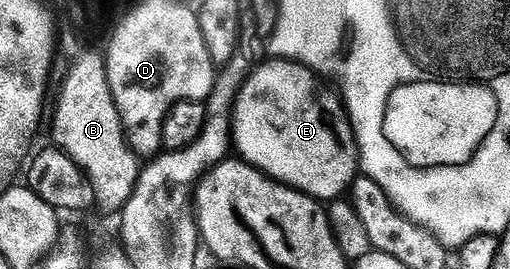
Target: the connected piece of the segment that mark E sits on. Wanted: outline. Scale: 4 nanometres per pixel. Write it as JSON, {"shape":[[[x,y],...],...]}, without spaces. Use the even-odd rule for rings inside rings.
{"shape":[[[289,60],[270,61],[274,62],[263,61],[246,79],[234,105],[232,142],[242,153],[239,154],[241,161],[311,198],[341,199],[360,170],[358,143],[354,140],[354,127],[350,125],[350,115],[346,113],[343,99],[335,91],[334,95],[328,87],[322,86],[323,79],[309,66]]]}

